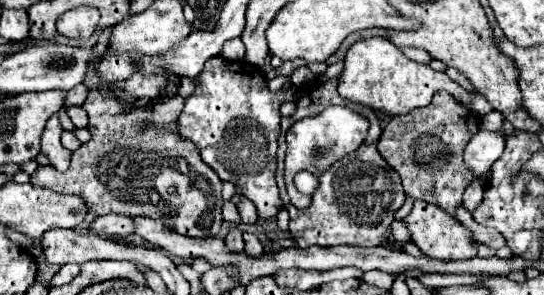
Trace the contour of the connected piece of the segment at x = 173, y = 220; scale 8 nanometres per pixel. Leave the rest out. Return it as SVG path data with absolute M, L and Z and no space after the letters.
M111 27L105 28L99 43L91 49L93 59L89 61L85 87L89 95L83 109L89 115L87 129L91 131L91 141L73 151L71 167L65 173L53 167L39 167L31 175L31 183L37 187L47 187L57 193L77 195L85 201L93 215L143 215L151 219L161 219L173 231L207 239L217 237L221 227L221 179L199 159L199 151L189 139L183 139L165 129L141 129L143 121L149 121L151 107L135 111L119 111L119 103L113 99L103 99L97 91L100 81L95 69L106 50L111 36Z

